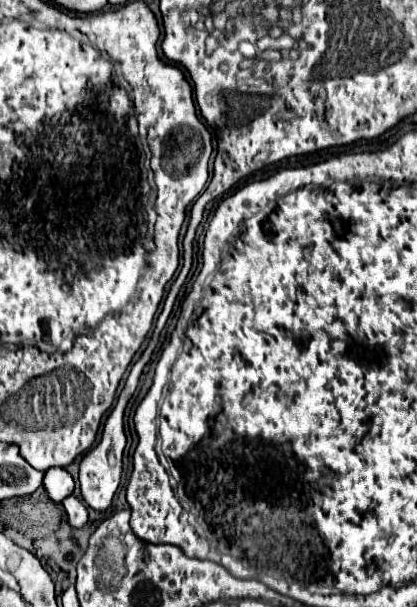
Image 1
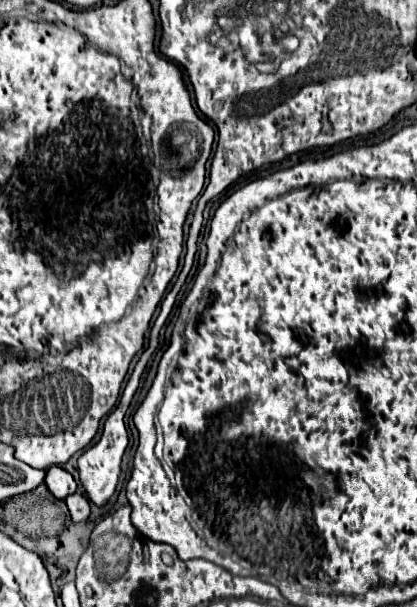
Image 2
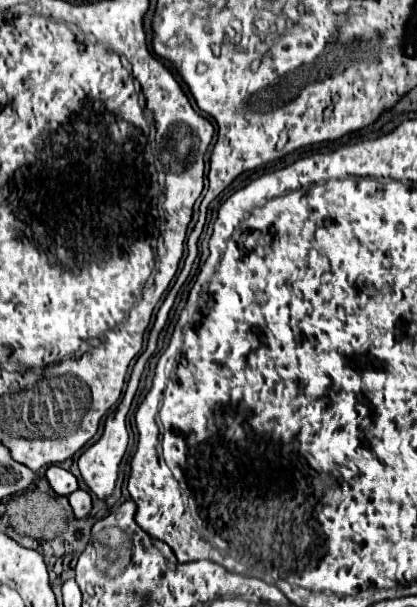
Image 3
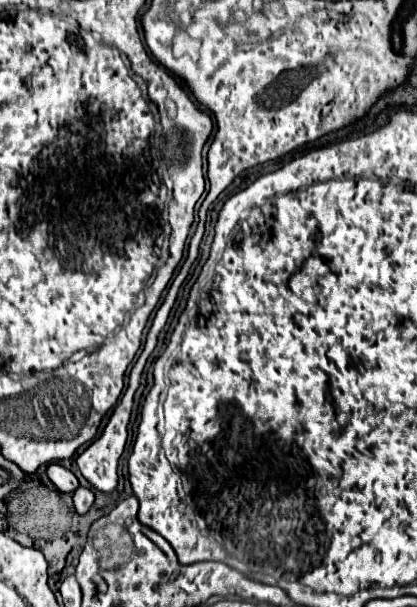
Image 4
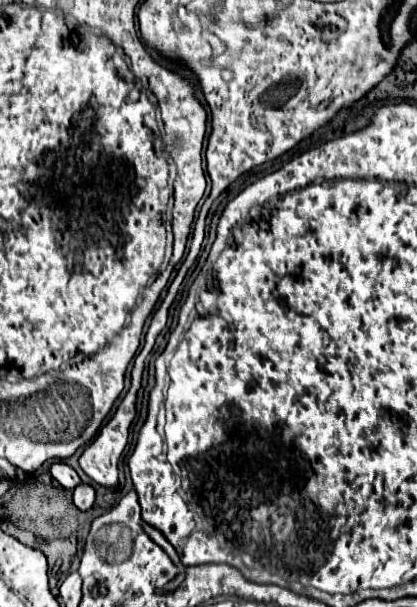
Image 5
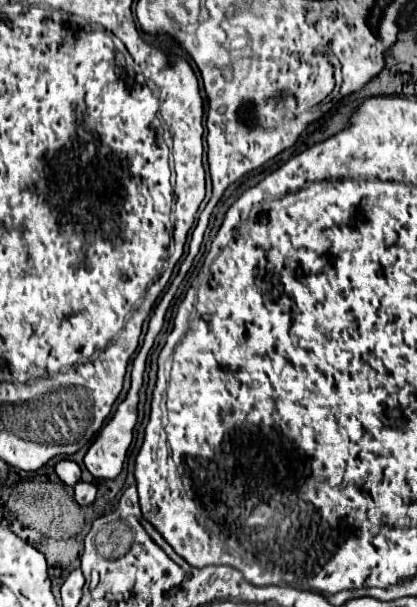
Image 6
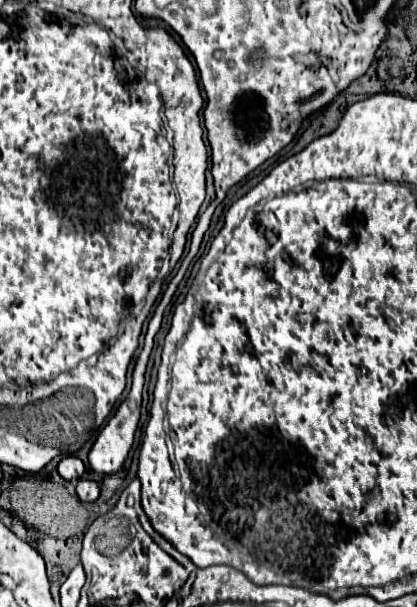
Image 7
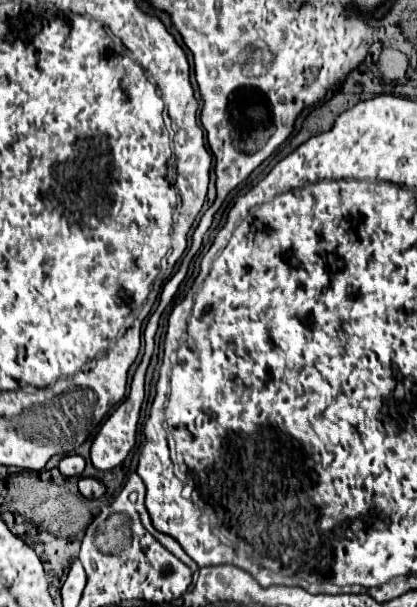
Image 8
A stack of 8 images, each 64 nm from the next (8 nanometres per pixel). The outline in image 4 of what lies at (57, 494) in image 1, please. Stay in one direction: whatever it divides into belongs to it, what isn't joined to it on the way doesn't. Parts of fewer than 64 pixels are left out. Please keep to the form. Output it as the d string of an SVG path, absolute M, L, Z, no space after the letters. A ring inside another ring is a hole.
M50 464L48 466L48 478L54 482L54 486L60 492L74 492L80 486L74 472L62 464Z

